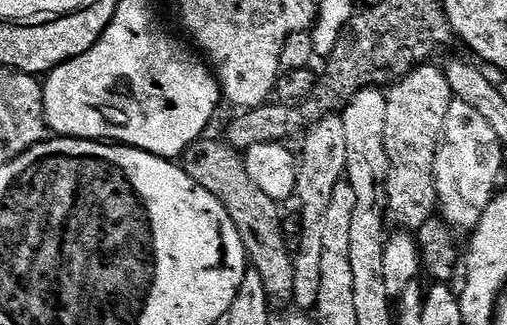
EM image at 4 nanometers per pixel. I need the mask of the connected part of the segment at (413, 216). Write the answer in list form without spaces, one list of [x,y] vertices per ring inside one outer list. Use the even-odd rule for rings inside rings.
[[[423,65],[415,67],[403,79],[399,79],[386,91],[386,104],[388,113],[384,120],[384,149],[388,149],[388,219],[395,228],[405,229],[407,232],[416,233],[424,221],[435,218],[438,209],[438,194],[434,184],[434,158],[438,152],[438,144],[444,129],[444,117],[448,117],[450,104],[455,97],[446,80],[446,74],[441,66],[430,67]]]

